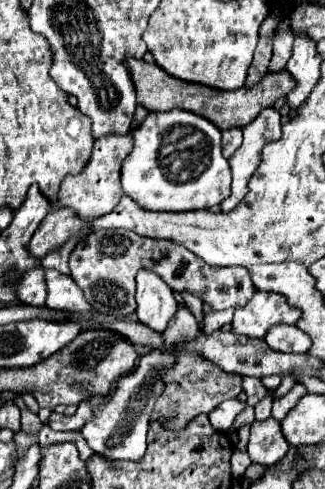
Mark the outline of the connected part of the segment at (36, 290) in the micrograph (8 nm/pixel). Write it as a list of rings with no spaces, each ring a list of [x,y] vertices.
[[[32,269],[22,277],[18,283],[18,299],[26,305],[36,305],[44,307],[46,305],[46,279],[44,279],[44,269]]]

